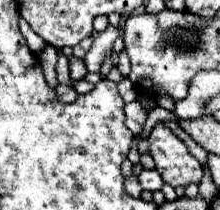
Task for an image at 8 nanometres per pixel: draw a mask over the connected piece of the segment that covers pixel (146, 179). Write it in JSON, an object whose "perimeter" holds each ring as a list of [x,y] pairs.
{"perimeter":[[[143,171],[141,175],[139,175],[139,183],[141,183],[141,187],[143,189],[149,189],[149,191],[157,191],[157,189],[161,189],[161,185],[163,185],[163,179],[161,179],[161,175],[159,175],[159,171]]]}

